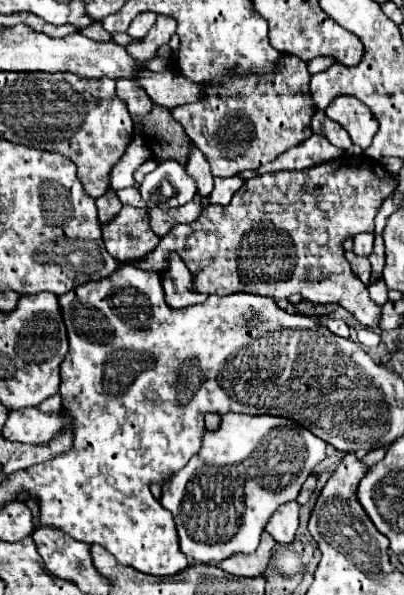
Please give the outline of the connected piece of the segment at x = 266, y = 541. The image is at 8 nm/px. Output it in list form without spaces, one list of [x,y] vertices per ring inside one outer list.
[[[263,532],[261,544],[255,550],[255,554],[233,554],[233,556],[221,560],[219,568],[233,574],[233,576],[245,576],[245,578],[261,576],[263,570],[267,568],[273,546],[275,546],[275,540],[271,538],[271,534]]]

